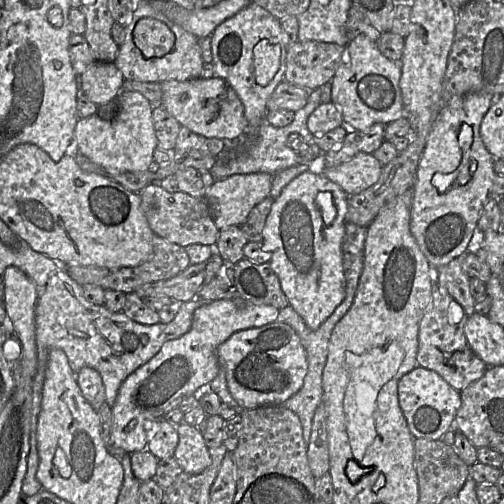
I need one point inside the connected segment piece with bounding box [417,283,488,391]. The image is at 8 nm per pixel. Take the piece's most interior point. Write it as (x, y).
(442, 345)

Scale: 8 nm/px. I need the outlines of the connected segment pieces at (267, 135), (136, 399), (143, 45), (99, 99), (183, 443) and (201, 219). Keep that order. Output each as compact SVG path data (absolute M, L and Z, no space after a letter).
M321 88L310 91L307 104L294 114L293 121L285 127L274 127L267 122L261 123L256 131L247 136L248 143L237 147L235 151L224 151L219 155L216 164L210 169L216 180L224 179L235 174L268 173L274 175L289 167L303 164L300 153L288 147L286 142L290 134L297 134L306 142L314 143L314 135L307 128L307 119L321 104Z
M233 299L214 300L197 308L190 330L179 338L165 342L152 359L133 371L122 383L112 406L112 445L127 454L146 449L151 428L159 424L166 412L176 409L171 404L201 393L217 376L220 369L218 346L237 331L276 322L278 315L279 309L274 306L238 305Z
M143 17L132 31L133 42L146 58L162 57L172 51L175 36L170 28L158 19Z
M94 62L80 78L84 93L98 106L117 102L125 81L121 71L110 62Z
M184 421L176 427L179 440L173 457L183 471L189 474L202 473L211 465L212 459L201 430Z
M159 183L147 185L139 195L140 209L157 236L183 247L191 244L216 245L220 229L215 225L212 211L204 197L194 197L185 192L170 193Z

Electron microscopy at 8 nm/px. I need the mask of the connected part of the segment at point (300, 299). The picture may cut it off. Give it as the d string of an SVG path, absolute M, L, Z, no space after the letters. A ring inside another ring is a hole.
M321 158L317 164L310 164L310 170L294 178L280 195L275 198L263 229L263 250L271 254L269 265L279 278L281 288L291 306L305 324L316 330L334 312L346 296L346 278L343 268L343 240L346 233L346 215L348 212L348 194L336 183L326 178L321 167ZM320 192L329 192L337 214L333 221L325 224L325 216L316 203Z

